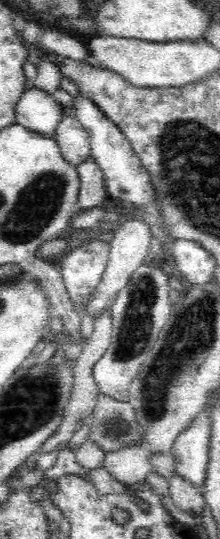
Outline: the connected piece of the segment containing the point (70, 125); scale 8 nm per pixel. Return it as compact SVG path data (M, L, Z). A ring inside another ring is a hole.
M67 111L59 125L57 125L57 137L61 155L73 167L77 167L91 155L90 137L83 124Z

